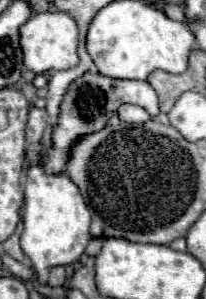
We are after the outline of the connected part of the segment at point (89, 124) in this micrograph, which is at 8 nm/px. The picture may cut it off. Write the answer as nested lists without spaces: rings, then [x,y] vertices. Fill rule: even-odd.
[[[83,73],[81,77],[77,77],[69,85],[69,89],[63,95],[63,101],[61,101],[59,119],[57,119],[57,123],[53,127],[53,133],[51,133],[53,145],[47,149],[47,161],[43,163],[45,173],[49,173],[49,175],[65,173],[67,161],[71,159],[71,151],[77,145],[77,141],[83,139],[85,135],[97,133],[103,127],[107,127],[109,119],[111,119],[111,113],[115,113],[125,103],[139,105],[145,111],[149,111],[149,115],[153,115],[153,117],[159,113],[157,93],[153,91],[153,87],[147,81],[111,79],[107,75],[101,75],[101,73]]]

